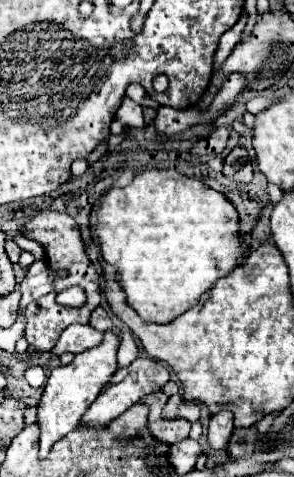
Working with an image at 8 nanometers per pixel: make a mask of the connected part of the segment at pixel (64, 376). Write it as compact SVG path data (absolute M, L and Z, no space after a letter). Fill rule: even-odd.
M106 332L104 342L96 348L90 348L88 352L82 352L74 358L72 364L60 366L52 370L48 384L44 388L44 394L38 404L38 426L40 426L40 452L38 458L44 460L54 442L58 442L62 436L66 436L70 430L78 428L80 416L88 410L88 406L96 400L96 396L102 392L110 376L116 372L116 352L118 352L118 338L114 332Z

